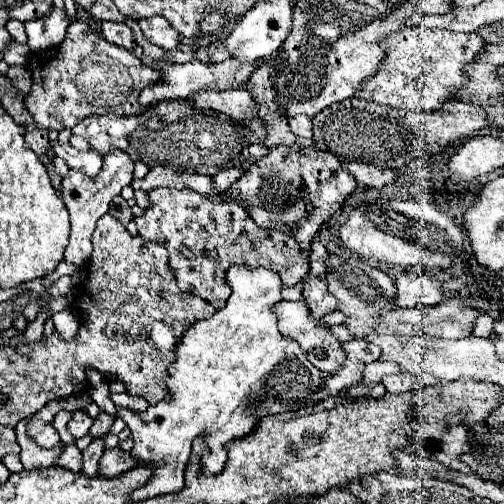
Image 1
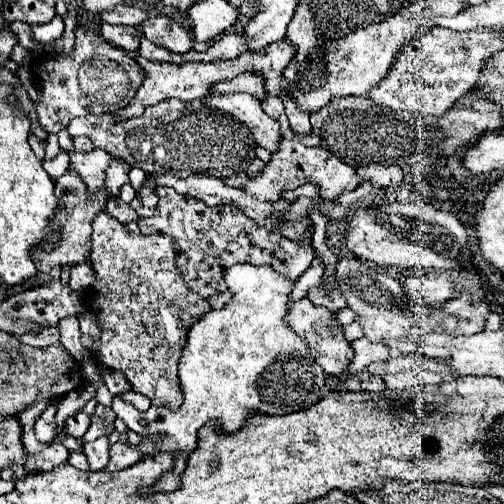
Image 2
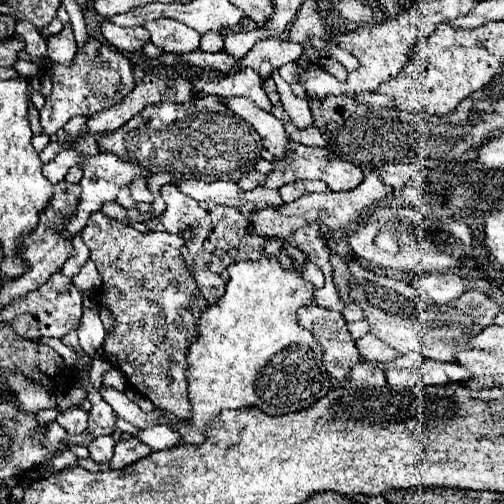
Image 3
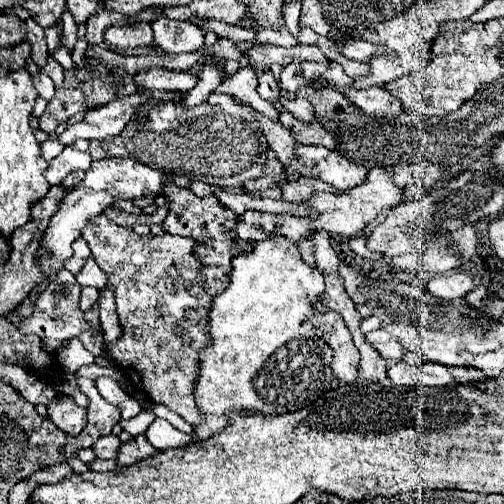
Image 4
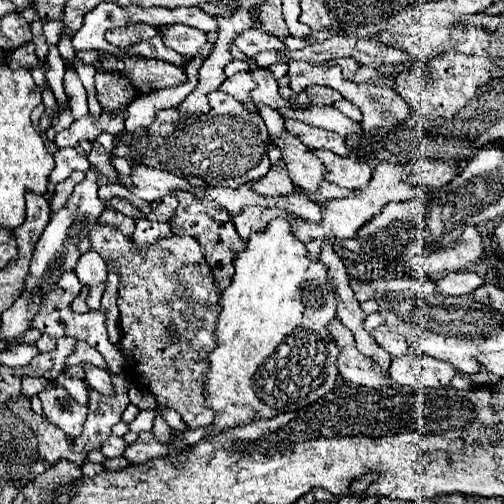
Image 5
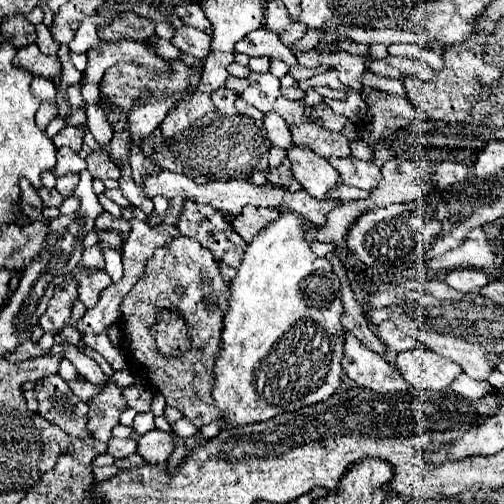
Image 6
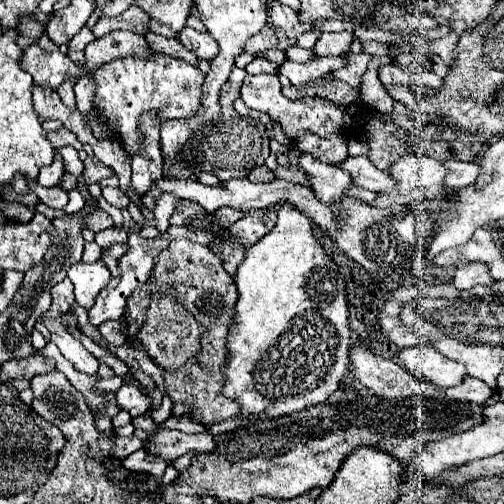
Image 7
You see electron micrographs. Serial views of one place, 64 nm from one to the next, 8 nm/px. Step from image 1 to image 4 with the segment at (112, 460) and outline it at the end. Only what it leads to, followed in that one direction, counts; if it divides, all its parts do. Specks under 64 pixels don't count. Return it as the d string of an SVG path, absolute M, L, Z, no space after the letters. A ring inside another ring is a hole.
M134 436L130 442L120 446L116 462L118 462L118 466L130 466L130 464L140 462L140 460L144 460L156 452L158 450L144 436Z

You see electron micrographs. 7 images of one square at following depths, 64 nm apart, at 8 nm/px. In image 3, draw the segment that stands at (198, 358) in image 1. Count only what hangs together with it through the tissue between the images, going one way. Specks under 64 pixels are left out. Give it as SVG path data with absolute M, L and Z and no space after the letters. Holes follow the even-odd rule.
M260 258L248 262L236 262L228 268L230 280L226 294L218 300L218 304L208 306L198 320L198 336L188 350L188 400L192 408L192 416L184 420L184 426L172 426L162 410L142 412L139 406L130 400L124 392L114 388L102 388L102 398L114 408L118 418L130 422L138 430L166 424L180 434L182 444L202 444L204 442L204 428L208 420L218 416L224 408L242 410L242 408L260 408L266 414L288 414L298 412L300 408L312 406L320 396L330 390L330 374L324 370L322 364L322 348L316 344L310 332L302 330L296 322L296 310L312 300L314 288L302 280L302 270L286 272L278 260L274 258Z

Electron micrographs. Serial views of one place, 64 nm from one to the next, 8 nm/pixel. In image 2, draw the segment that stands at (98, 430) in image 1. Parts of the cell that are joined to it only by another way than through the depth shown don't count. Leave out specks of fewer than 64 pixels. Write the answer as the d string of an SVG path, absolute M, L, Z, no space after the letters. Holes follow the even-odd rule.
M96 406L96 414L92 416L92 424L88 428L88 432L84 434L84 438L80 438L82 442L92 442L100 436L108 436L114 432L114 420L116 420L116 414L106 408L106 406Z

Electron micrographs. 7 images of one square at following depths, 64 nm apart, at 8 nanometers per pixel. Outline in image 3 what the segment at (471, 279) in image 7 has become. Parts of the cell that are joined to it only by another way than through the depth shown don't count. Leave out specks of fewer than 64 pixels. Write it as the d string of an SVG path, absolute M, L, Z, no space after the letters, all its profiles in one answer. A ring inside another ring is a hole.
M454 274L414 276L410 285L416 289L419 297L421 297L419 293L424 292L425 297L432 299L436 304L448 304L460 298L462 292L466 290L464 280Z

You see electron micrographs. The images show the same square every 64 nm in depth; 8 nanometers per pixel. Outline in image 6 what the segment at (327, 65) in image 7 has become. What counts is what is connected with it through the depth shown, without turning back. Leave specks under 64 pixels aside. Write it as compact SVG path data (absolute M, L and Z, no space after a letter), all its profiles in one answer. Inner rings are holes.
M318 66L318 68L290 68L290 76L294 78L294 80L306 80L306 78L310 78L310 76L316 76L316 74L320 74L320 72L326 72L328 70L328 66Z

